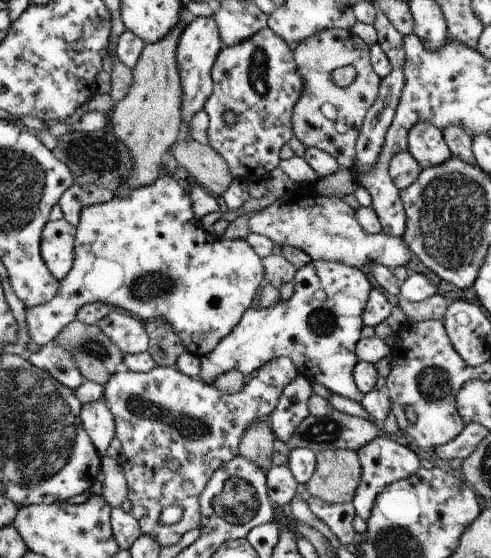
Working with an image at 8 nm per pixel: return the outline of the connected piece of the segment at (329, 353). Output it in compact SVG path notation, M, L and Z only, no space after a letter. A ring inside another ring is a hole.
M311 260L296 271L293 282L294 292L289 299L280 299L277 305L267 309L249 308L236 329L223 339L215 350L200 358L200 379L213 384L220 375L231 370L240 371L246 376L252 371L261 369L264 363L270 362L270 359L287 356L294 361L296 370L303 377L311 382L320 383L331 393L361 403L365 393L356 386L355 367L360 361L356 347L365 326L363 315L367 309L369 293L372 293L367 275L344 263Z

